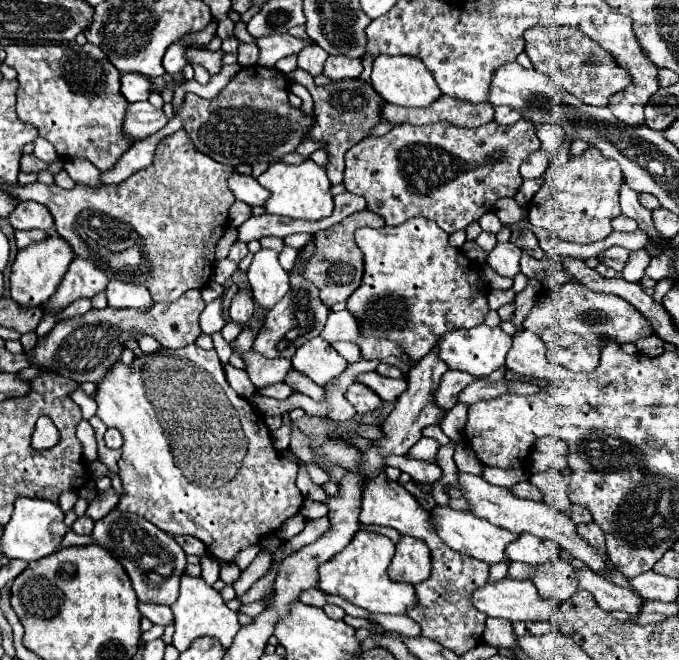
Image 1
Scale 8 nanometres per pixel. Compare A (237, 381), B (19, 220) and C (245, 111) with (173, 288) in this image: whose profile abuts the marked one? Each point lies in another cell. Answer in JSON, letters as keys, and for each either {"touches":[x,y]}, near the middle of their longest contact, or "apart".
{"A":"apart","B":{"touches":[45,207]},"C":{"touches":[203,152]}}

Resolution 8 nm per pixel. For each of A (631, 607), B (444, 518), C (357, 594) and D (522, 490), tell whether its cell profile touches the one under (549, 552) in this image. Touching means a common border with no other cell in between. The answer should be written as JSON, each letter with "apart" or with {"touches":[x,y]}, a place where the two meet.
{"A":"apart","B":{"touches":[506,547]},"C":"apart","D":"apart"}

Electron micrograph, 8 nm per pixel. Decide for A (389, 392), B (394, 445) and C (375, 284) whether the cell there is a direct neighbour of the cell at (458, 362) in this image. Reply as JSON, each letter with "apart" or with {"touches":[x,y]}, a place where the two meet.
{"A":"apart","B":{"touches":[439,359]},"C":{"touches":[457,328]}}

